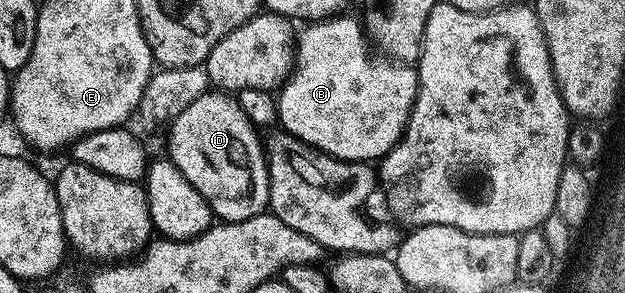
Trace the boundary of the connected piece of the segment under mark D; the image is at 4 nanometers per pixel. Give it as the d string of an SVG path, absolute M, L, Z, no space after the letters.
M224 91L204 93L170 122L168 131L167 156L178 167L178 171L186 175L188 182L208 200L208 206L221 222L245 221L269 208L266 149L262 141L260 145L256 138L257 130L235 96Z

